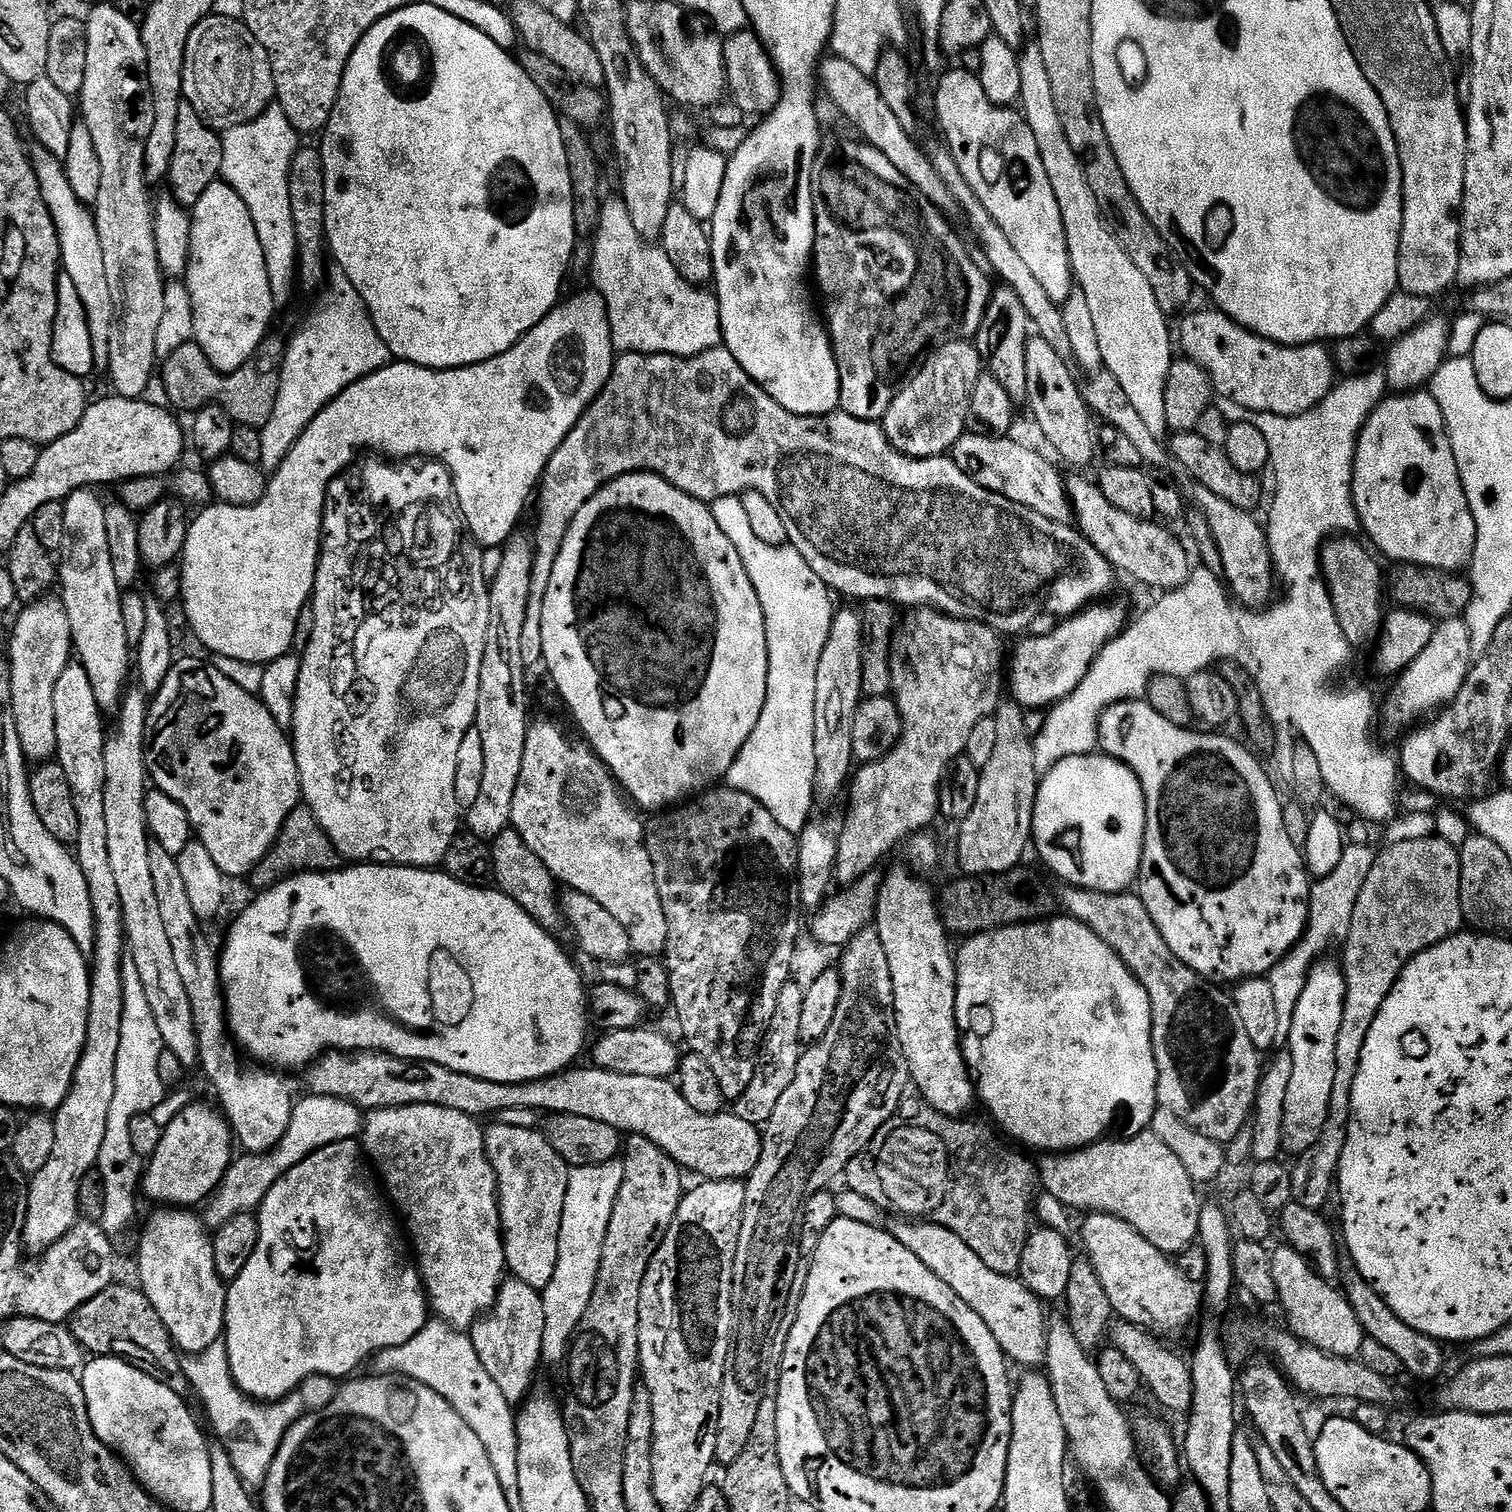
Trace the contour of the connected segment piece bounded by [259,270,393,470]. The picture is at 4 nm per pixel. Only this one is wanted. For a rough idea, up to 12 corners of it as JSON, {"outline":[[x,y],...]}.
{"outline":[[350,278],[287,337],[274,414],[280,467],[339,392],[393,359]]}

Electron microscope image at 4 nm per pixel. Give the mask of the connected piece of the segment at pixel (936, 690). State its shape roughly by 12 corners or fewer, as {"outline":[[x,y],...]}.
{"outline":[[917,607],[888,665],[890,754],[855,769],[837,885],[938,820],[940,783],[1001,707],[989,624]]}

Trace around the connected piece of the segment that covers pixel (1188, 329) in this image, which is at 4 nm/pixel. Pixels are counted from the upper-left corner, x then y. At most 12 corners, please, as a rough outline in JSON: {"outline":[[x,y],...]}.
{"outline":[[1219,309],[1182,324],[1219,395],[1298,416],[1332,391],[1321,343],[1276,344]]}

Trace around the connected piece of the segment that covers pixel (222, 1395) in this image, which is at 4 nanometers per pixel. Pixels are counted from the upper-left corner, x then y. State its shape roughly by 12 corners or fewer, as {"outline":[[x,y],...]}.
{"outline":[[222,1342],[185,1359],[215,1439],[263,1489],[299,1395],[269,1404],[236,1386]]}

